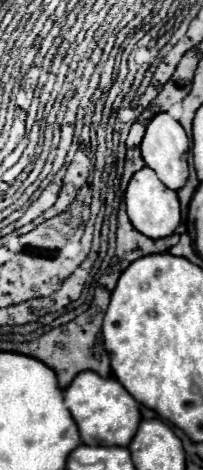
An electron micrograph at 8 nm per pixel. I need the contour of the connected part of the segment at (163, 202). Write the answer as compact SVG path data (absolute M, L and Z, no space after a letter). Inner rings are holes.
M144 166L142 170L138 170L132 176L132 180L130 180L128 188L126 188L124 198L126 198L126 208L128 208L128 216L130 216L132 226L138 232L142 232L144 236L148 236L152 240L158 240L158 238L164 238L164 236L172 236L174 230L178 228L178 224L180 224L178 196L176 196L174 190L166 188L158 180L158 176L156 176L156 172L152 168Z

